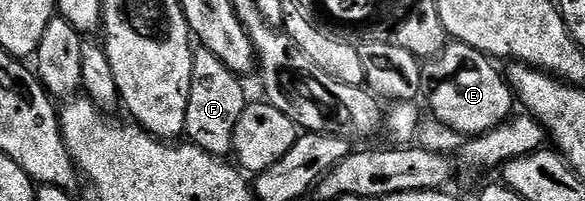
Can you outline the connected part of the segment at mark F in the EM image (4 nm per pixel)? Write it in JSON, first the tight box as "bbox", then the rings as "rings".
{"bbox":[185,48,249,159],"rings":[[[202,48],[194,51],[193,76],[189,104],[185,112],[185,138],[190,145],[201,148],[215,158],[226,159],[235,149],[235,125],[241,112],[249,105],[240,75],[235,74],[213,52]]]}

